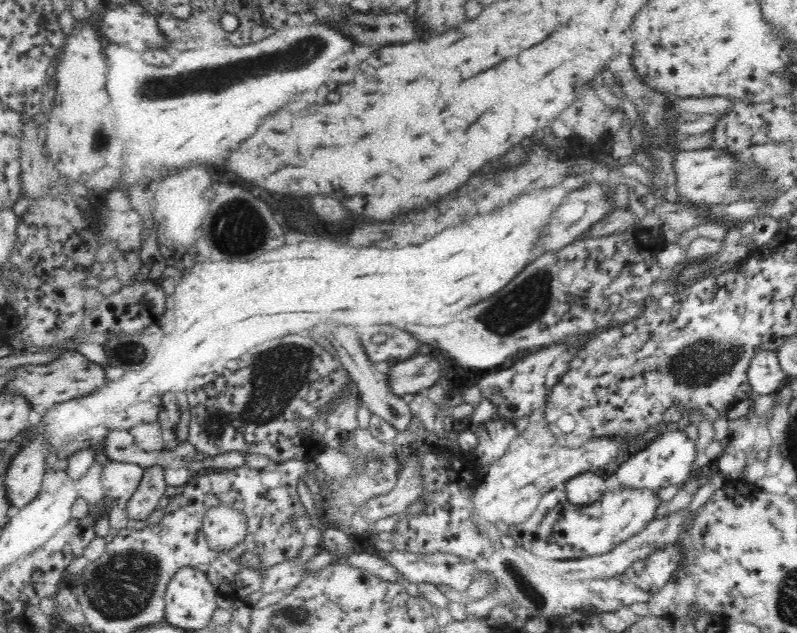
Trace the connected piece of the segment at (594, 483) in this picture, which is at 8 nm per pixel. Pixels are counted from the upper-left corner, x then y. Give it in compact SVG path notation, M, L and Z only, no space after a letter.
M586 472L568 480L564 490L568 503L574 506L588 506L602 498L607 489L607 474Z

